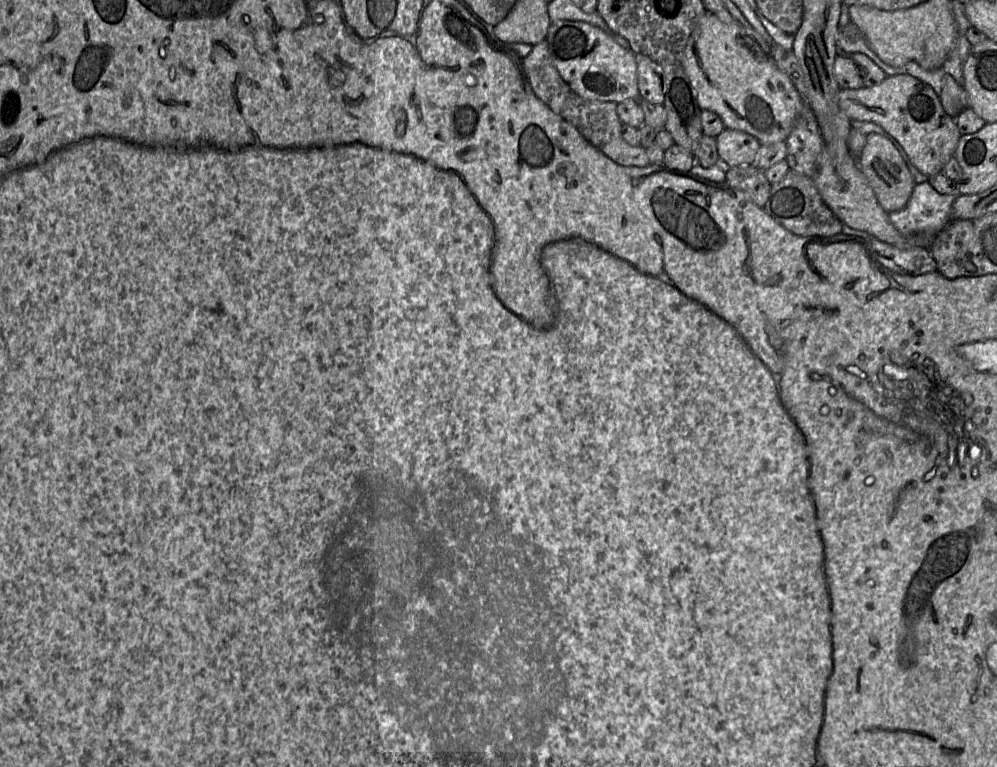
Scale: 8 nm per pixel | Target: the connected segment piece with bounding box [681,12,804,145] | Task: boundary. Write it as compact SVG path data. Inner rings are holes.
M707 12L693 30L683 53L681 67L696 93L701 110L708 110L720 117L726 129L738 130L755 137L761 145L785 142L796 119L804 108L804 99L795 89L785 72L780 70L772 58L757 58L742 43L735 25L721 22Z

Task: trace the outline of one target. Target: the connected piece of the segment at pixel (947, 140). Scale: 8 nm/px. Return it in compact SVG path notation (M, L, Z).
M905 74L887 76L874 87L841 89L839 107L851 121L872 122L883 128L901 145L911 163L928 177L942 173L945 164L955 157L955 150L961 137L955 118L944 110L940 97L933 88L914 76Z

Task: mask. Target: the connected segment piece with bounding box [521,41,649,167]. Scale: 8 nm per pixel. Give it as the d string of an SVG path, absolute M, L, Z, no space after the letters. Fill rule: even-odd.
M546 41L533 46L531 52L522 59L521 67L536 97L552 112L572 125L593 147L620 166L649 166L646 150L640 146L630 146L624 141L621 132L623 124L616 111L617 104L613 102L593 103L575 94L553 65Z

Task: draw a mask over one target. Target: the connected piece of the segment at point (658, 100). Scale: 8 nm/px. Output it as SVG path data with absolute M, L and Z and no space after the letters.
M635 55L640 98L650 104L663 105L664 94L659 65L644 55Z

